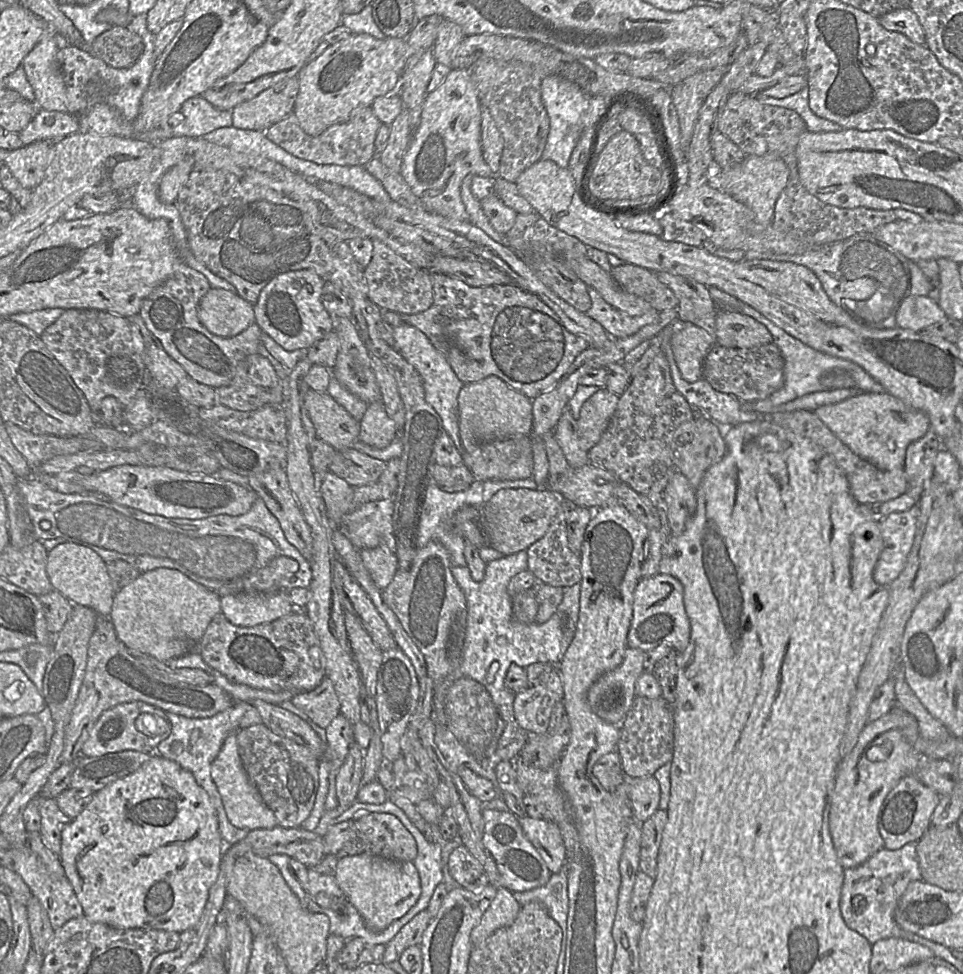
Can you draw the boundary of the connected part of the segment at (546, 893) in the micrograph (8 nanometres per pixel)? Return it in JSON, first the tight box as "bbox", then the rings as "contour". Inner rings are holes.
{"bbox":[513,871,569,933],"contour":[[[565,871],[553,873],[544,886],[515,891],[513,895],[522,906],[532,901],[541,903],[565,933],[569,911],[568,877]]]}

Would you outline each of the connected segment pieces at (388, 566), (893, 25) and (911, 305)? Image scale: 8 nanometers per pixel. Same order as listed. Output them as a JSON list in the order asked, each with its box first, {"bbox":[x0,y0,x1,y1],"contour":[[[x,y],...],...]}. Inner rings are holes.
[{"bbox":[361,547,399,589],"contour":[[[387,547],[361,549],[361,558],[378,588],[384,589],[393,580],[399,560]]]},{"bbox":[878,8,926,45],"contour":[[[910,8],[888,12],[879,16],[878,21],[885,29],[899,32],[916,44],[924,45],[926,42],[918,16]]]},{"bbox":[895,296,945,332],"contour":[[[908,296],[895,314],[895,325],[902,329],[921,332],[928,326],[942,321],[945,312],[928,296]]]}]

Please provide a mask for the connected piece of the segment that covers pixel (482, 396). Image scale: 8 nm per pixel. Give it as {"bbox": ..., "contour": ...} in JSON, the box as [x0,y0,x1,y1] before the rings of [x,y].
{"bbox":[457,376,532,450],"contour":[[[497,376],[464,384],[457,400],[459,434],[464,450],[472,449],[478,444],[531,433],[532,399],[510,388]]]}

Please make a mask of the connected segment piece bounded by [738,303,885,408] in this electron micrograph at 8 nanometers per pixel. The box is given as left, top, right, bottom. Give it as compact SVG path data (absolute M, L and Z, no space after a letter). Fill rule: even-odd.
M739 303L738 311L746 316L753 318L767 328L773 338L772 344L779 348L784 359L784 385L769 397L774 407L781 407L787 402L795 400L796 398L802 397L809 393L825 391L823 390L823 386L820 383L820 378L826 373L835 371L844 371L849 373L854 380L853 388L856 388L861 392L882 393L885 391L879 382L872 378L863 368L857 364L848 360L824 354L805 345L798 339L792 337L784 330L773 324L754 308L744 303Z

